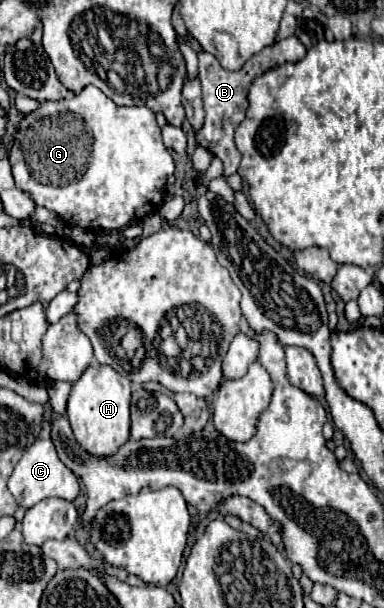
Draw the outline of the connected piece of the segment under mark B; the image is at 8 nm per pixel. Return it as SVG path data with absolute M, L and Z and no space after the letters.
M271 45L265 47L263 51L255 53L239 71L227 71L219 65L219 61L207 53L207 51L199 51L199 79L203 85L203 107L205 107L205 123L199 131L195 131L195 139L201 147L205 147L207 151L211 151L213 155L217 155L223 161L223 175L219 177L219 183L225 183L225 177L229 177L231 173L237 171L239 163L241 163L241 155L233 143L233 131L235 127L245 119L245 107L247 107L247 89L249 83L263 75L265 71L269 71L271 67L281 65L279 61L279 47Z

